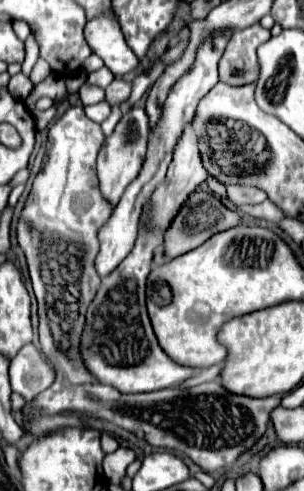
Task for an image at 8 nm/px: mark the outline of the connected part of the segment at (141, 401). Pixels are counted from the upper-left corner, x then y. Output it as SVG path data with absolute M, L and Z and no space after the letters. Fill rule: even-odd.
M71 106L49 128L47 160L41 172L35 176L31 194L19 218L17 240L19 240L21 250L25 252L29 274L33 280L33 290L39 302L41 350L57 372L57 380L45 392L41 392L31 402L27 402L27 406L23 408L25 422L31 422L33 418L39 418L39 416L77 412L77 416L83 420L99 418L113 426L121 426L127 432L133 432L137 438L141 438L141 432L143 432L143 440L147 444L185 454L201 470L209 474L221 468L231 468L239 460L239 456L251 450L255 442L267 432L267 426L271 422L269 414L273 408L281 404L281 396L269 396L269 398L239 396L239 394L227 392L221 382L207 382L207 384L197 384L191 388L165 388L165 390L145 392L145 394L123 394L117 388L109 388L107 384L101 384L83 364L79 348L81 348L85 314L99 288L99 276L93 266L93 260L99 252L97 230L107 222L107 216L111 212L109 204L101 198L97 172L95 172L95 158L97 158L99 146L101 146L101 126L85 116L83 106Z

